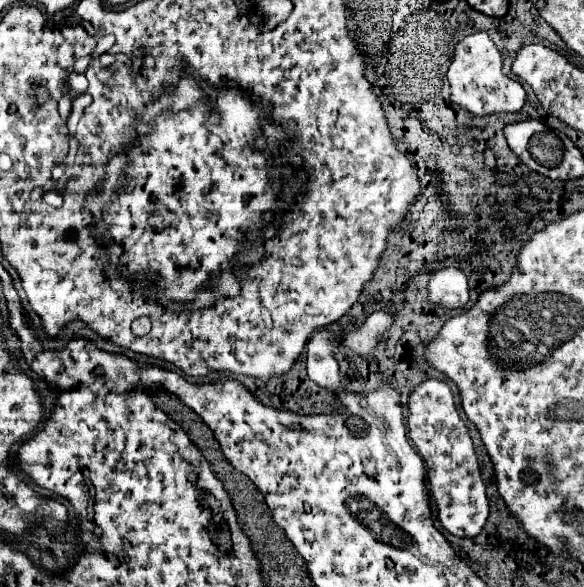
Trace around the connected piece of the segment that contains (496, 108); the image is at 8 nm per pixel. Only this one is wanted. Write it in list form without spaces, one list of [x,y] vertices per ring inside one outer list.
[[[486,32],[470,34],[456,44],[454,58],[448,68],[448,80],[452,88],[452,102],[460,104],[464,110],[476,116],[488,116],[488,114],[498,114],[506,110],[520,110],[526,102],[526,92],[522,84],[516,80],[510,80],[502,72],[502,56]]]

